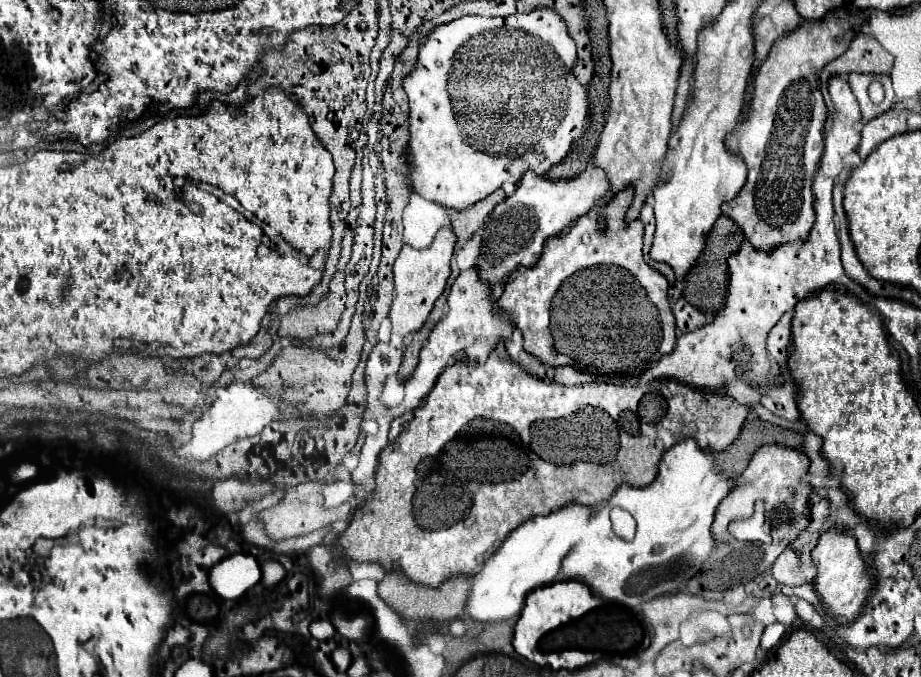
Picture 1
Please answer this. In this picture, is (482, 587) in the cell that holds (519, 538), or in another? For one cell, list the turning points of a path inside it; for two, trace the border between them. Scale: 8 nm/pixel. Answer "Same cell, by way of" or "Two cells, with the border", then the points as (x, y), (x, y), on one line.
Same cell, by way of (507, 564)

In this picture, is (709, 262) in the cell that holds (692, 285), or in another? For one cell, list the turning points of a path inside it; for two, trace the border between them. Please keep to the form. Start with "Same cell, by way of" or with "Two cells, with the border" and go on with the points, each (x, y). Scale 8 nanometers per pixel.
Same cell, by way of (704, 275)

